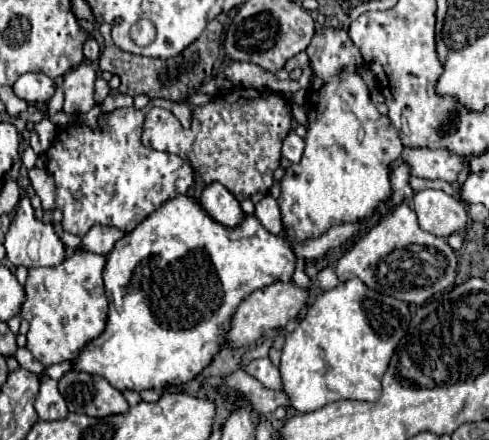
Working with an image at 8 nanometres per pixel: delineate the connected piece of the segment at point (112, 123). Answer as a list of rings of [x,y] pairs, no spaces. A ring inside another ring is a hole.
[[[117,108],[113,112],[99,116],[99,128],[91,130],[89,126],[71,124],[59,130],[55,144],[45,152],[45,168],[55,180],[55,206],[63,212],[63,228],[75,236],[83,236],[91,226],[105,224],[121,228],[123,232],[131,232],[139,222],[143,222],[153,210],[157,210],[163,202],[171,200],[177,194],[185,194],[193,184],[195,170],[191,164],[175,154],[155,152],[141,142],[143,118],[149,108],[135,110]]]

